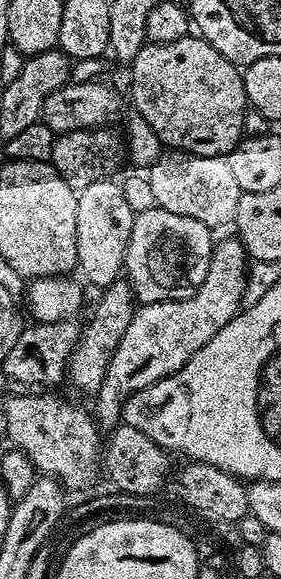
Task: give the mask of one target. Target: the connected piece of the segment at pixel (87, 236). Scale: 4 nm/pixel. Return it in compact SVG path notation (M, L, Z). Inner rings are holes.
M108 179L89 183L89 187L78 190L77 193L77 273L91 285L96 285L96 290L102 291L114 281L120 280L125 269L129 235L133 231L135 212L129 207L125 199L125 191L118 180Z

